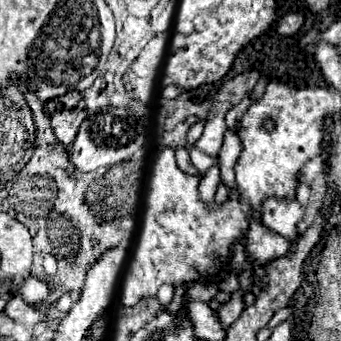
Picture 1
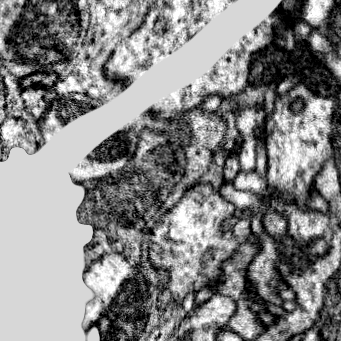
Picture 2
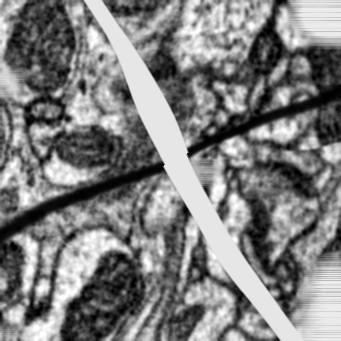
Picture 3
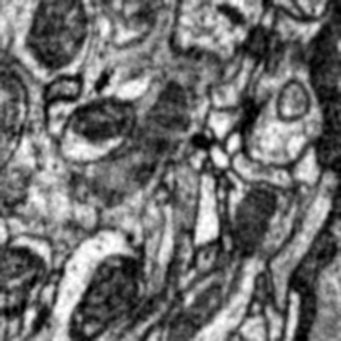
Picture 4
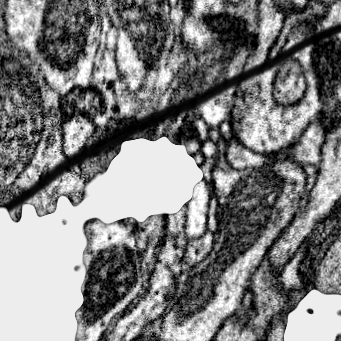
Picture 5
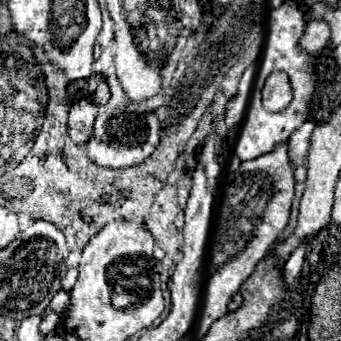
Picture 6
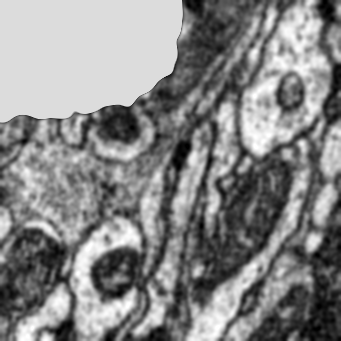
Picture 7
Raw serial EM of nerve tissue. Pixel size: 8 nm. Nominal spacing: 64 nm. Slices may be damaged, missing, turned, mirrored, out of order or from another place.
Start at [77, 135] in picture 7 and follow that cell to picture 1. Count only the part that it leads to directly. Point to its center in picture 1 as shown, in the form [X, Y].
[67, 123]

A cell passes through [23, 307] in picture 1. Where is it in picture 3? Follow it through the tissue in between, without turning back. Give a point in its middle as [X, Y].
[17, 315]

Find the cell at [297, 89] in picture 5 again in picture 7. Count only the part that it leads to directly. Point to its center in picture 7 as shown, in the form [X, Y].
[291, 93]

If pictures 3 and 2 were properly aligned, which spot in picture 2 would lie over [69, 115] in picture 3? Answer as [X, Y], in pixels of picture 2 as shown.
[71, 83]

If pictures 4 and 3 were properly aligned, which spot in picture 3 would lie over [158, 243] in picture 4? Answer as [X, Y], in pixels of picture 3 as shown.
[152, 236]

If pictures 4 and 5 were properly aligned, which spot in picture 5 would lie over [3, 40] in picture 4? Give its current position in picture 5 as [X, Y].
[10, 45]

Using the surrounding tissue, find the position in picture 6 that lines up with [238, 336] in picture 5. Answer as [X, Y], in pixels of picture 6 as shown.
[231, 340]

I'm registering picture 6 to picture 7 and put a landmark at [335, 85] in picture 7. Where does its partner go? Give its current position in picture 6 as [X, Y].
[323, 83]

